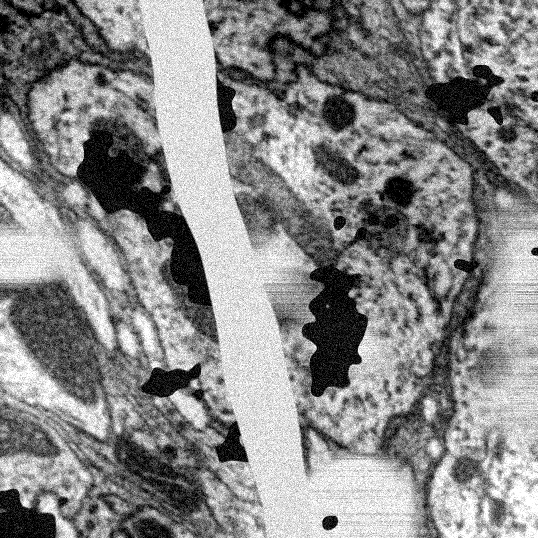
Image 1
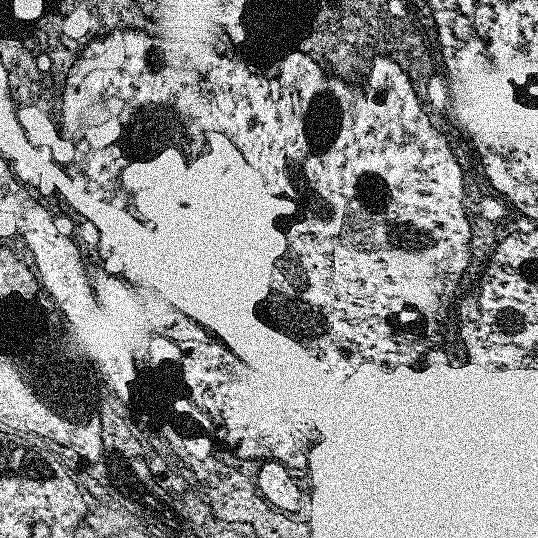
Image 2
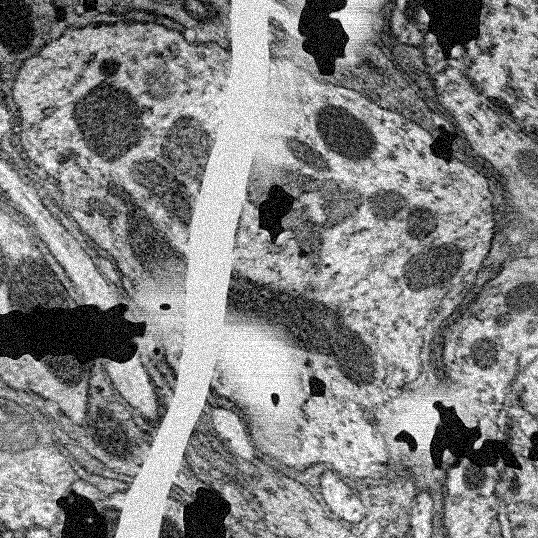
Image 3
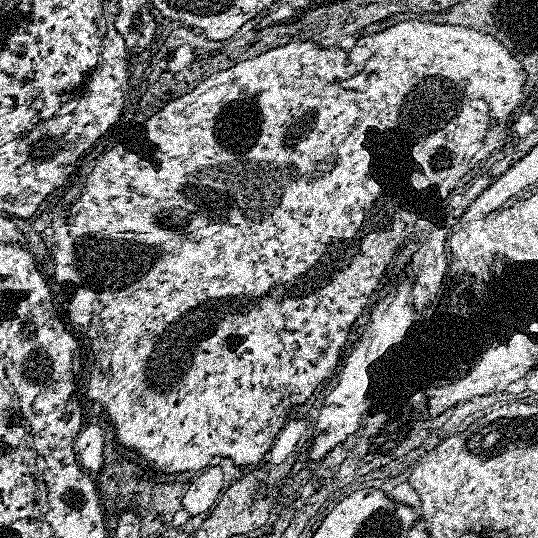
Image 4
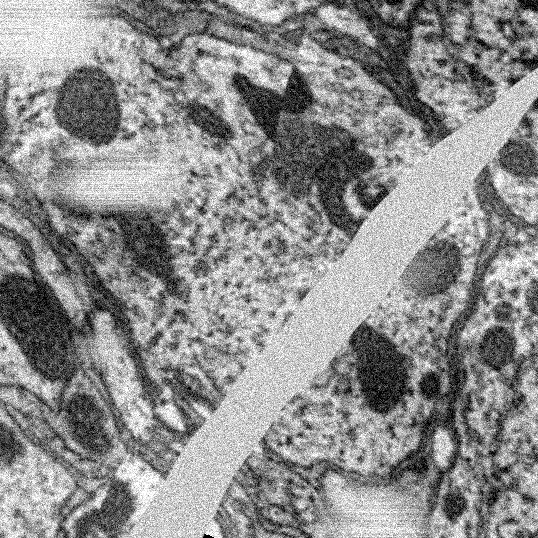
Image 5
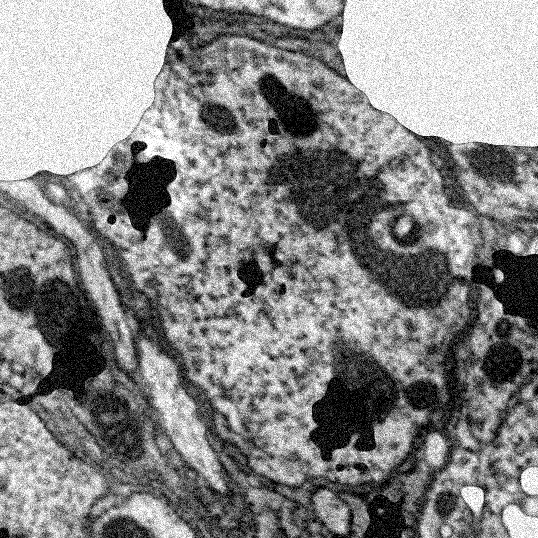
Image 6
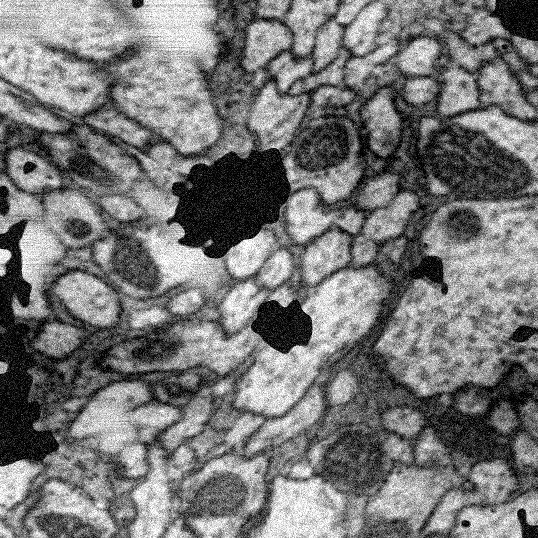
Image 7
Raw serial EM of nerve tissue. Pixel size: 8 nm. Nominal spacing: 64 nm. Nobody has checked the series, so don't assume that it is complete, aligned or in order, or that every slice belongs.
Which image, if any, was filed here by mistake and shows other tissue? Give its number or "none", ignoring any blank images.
7

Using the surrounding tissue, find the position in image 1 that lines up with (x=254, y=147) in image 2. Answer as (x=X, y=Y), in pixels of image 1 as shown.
(x=268, y=138)

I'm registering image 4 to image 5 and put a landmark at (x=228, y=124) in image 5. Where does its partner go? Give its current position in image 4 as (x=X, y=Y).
(x=291, y=127)

